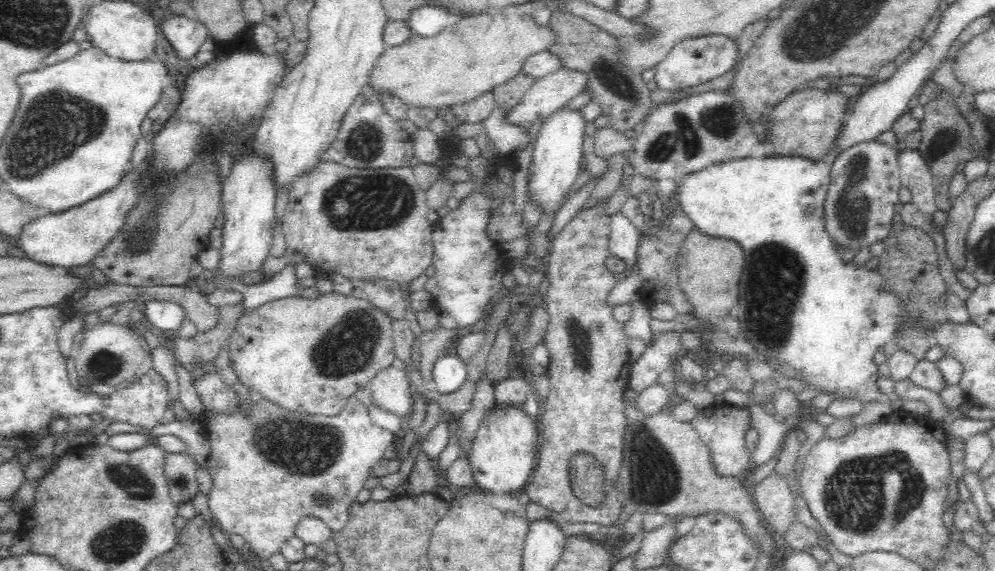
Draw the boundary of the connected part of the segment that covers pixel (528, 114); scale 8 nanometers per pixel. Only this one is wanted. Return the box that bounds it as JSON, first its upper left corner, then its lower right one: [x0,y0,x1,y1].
[505,67,588,125]

